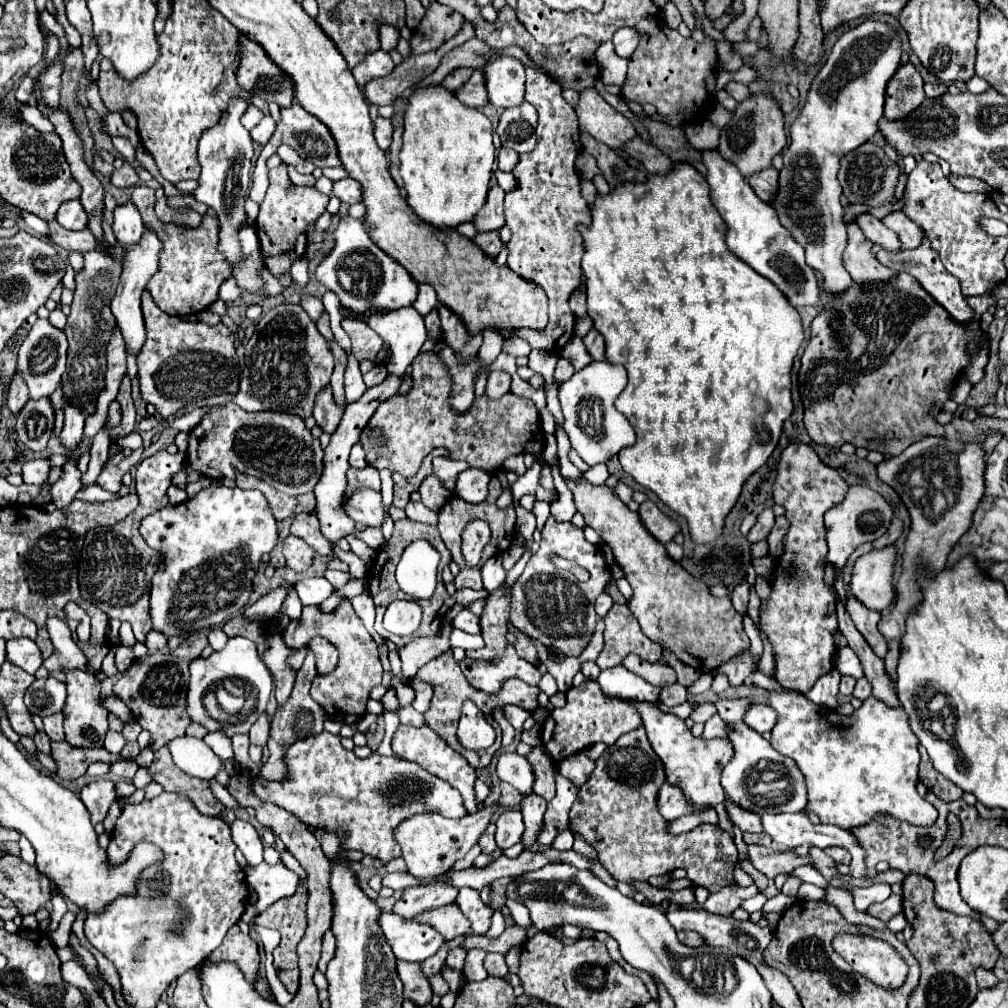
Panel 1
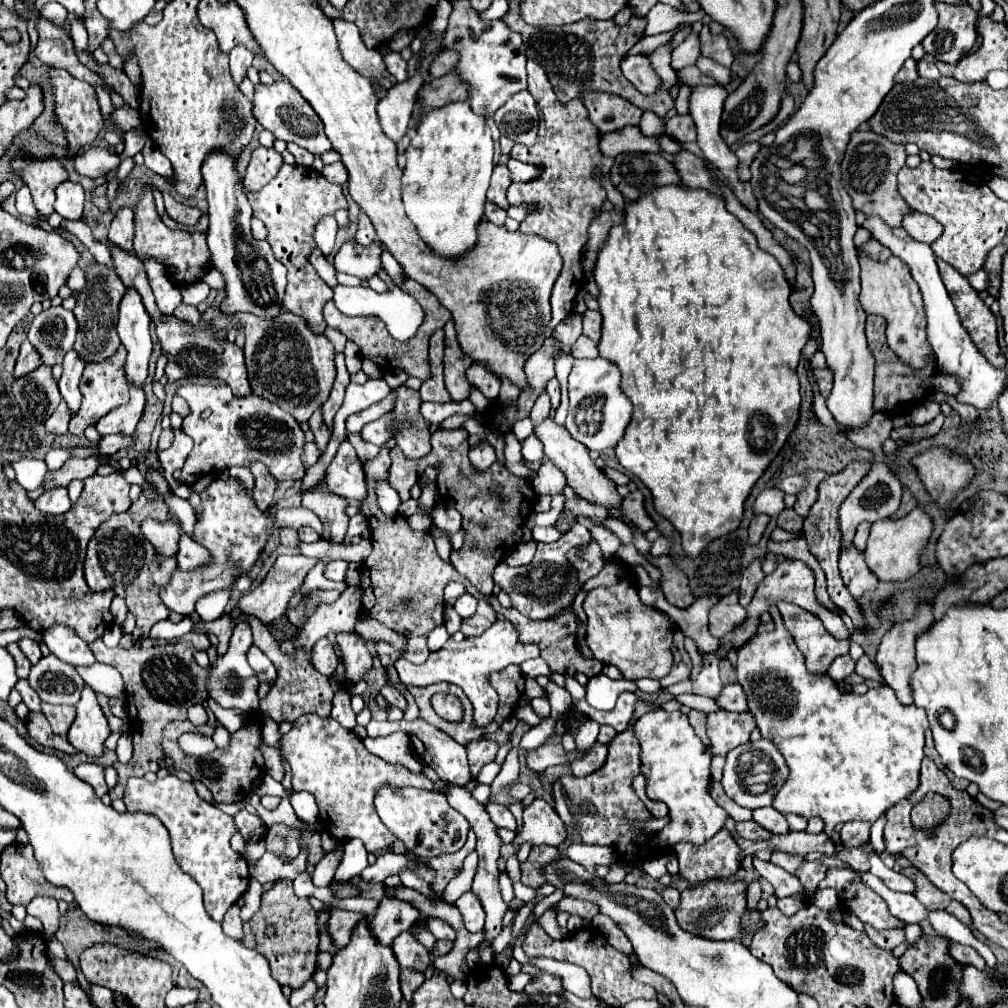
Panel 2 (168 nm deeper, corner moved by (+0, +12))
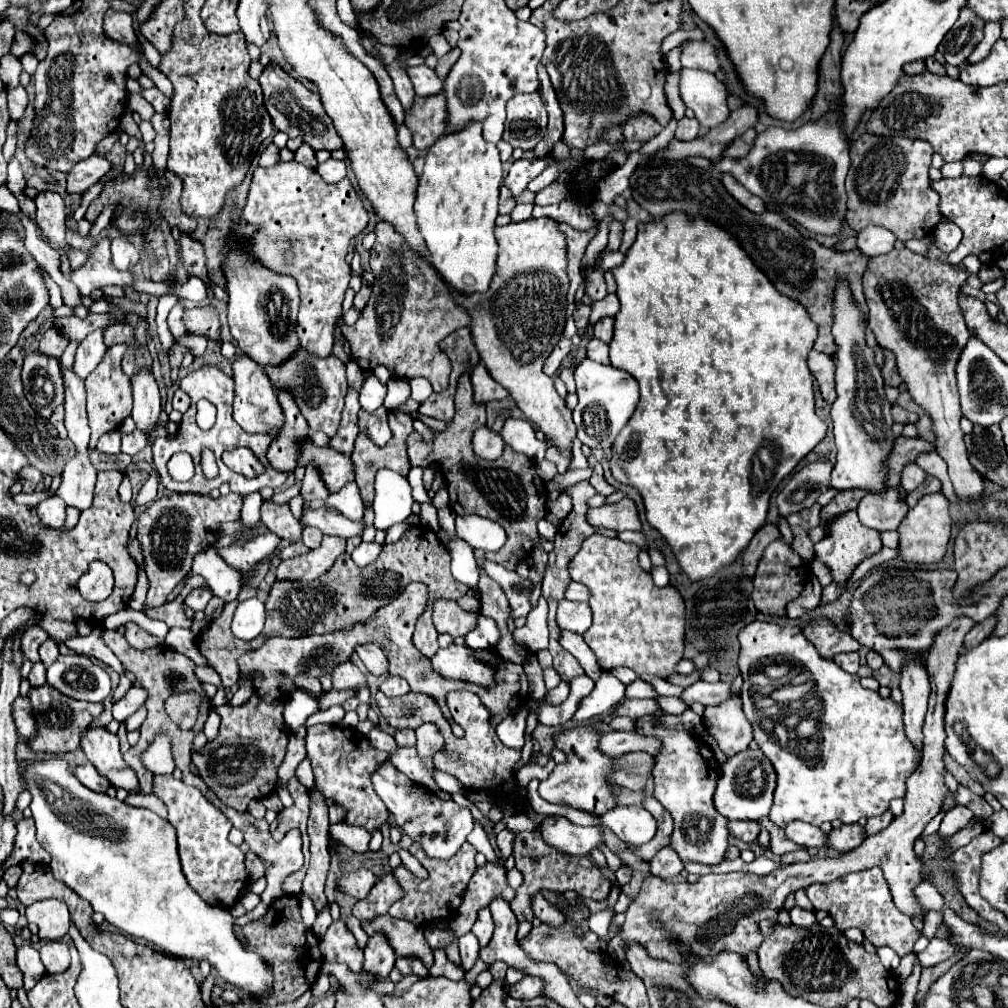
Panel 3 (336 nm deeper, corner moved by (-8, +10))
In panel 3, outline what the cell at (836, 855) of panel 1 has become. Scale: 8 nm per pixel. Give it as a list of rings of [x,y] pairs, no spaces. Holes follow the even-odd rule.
[[[887,811],[887,813],[879,815],[879,817],[871,817],[871,819],[867,819],[867,823],[865,823],[867,835],[875,835],[875,833],[883,831],[891,821],[893,821],[893,813],[891,813],[891,811]]]

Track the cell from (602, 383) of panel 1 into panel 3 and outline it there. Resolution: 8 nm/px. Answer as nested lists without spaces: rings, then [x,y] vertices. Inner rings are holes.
[[[583,359],[575,369],[575,383],[577,383],[577,397],[579,397],[579,403],[573,409],[577,439],[589,445],[591,449],[597,447],[609,449],[637,407],[639,401],[637,381],[623,369],[615,369],[613,365],[601,365],[591,359]]]

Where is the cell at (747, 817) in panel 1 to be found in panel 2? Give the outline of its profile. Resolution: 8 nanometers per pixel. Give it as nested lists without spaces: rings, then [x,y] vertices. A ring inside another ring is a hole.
[[[773,807],[753,809],[753,821],[759,823],[763,829],[767,829],[771,833],[787,833],[789,831],[789,825],[787,825],[785,817]]]

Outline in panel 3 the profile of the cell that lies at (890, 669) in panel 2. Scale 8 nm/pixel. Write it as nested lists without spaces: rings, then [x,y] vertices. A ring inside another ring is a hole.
[[[911,661],[901,671],[901,693],[903,693],[903,725],[907,739],[921,751],[923,747],[923,719],[927,713],[929,699],[929,675],[917,663]]]

